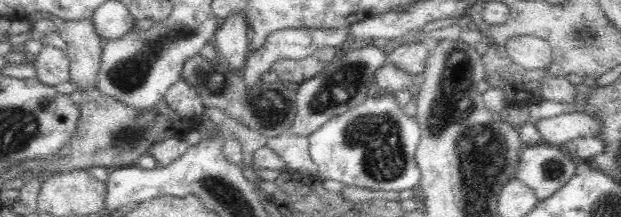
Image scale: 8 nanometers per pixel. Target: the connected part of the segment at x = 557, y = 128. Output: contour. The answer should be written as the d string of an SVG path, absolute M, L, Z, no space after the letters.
M581 112L563 113L550 118L532 119L529 116L529 120L539 132L540 142L551 145L562 146L571 138L597 134L597 130L601 130L599 119Z

